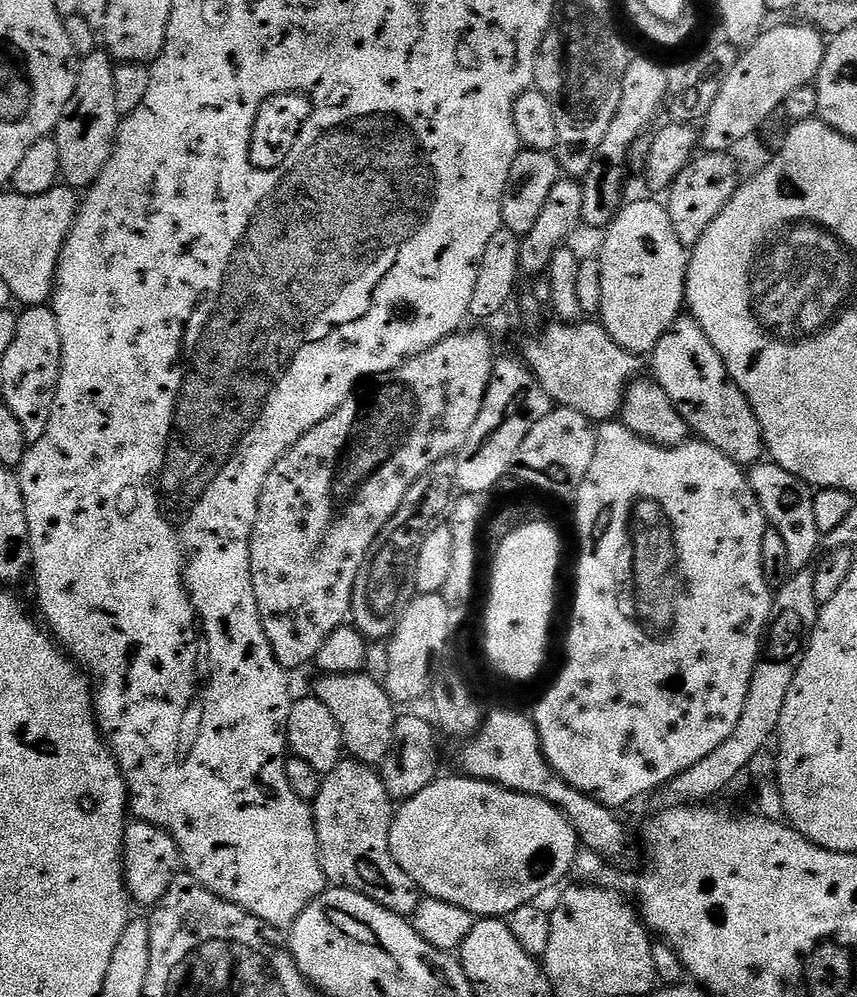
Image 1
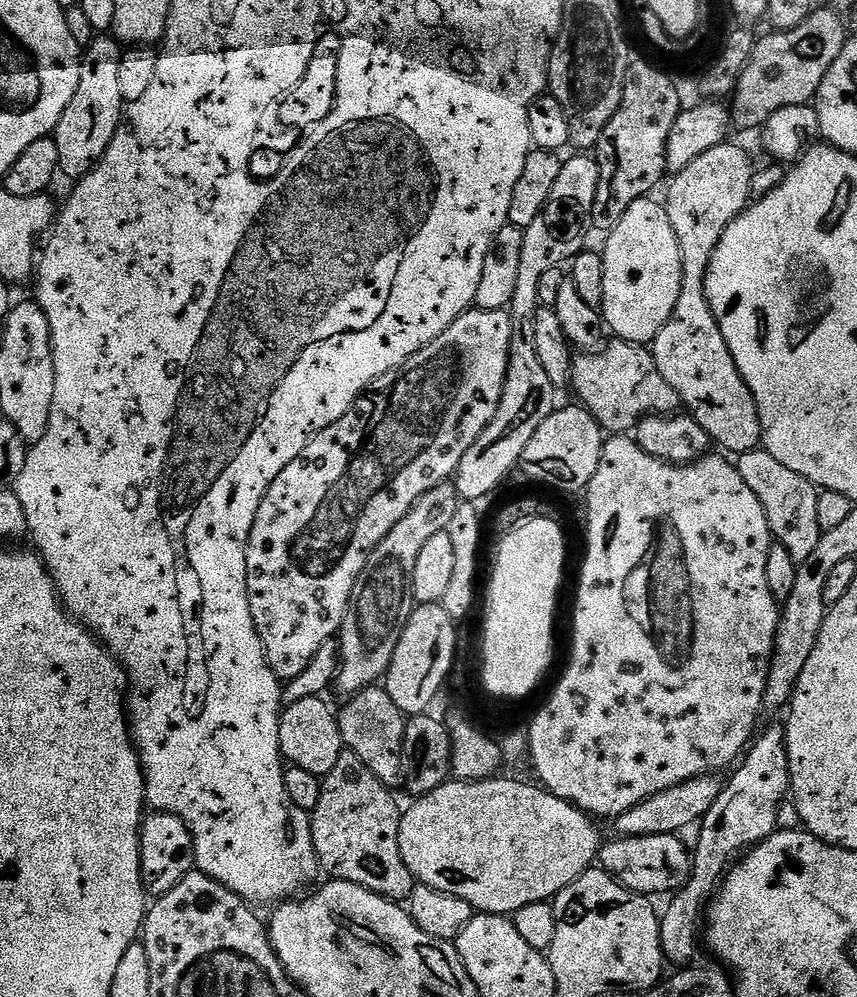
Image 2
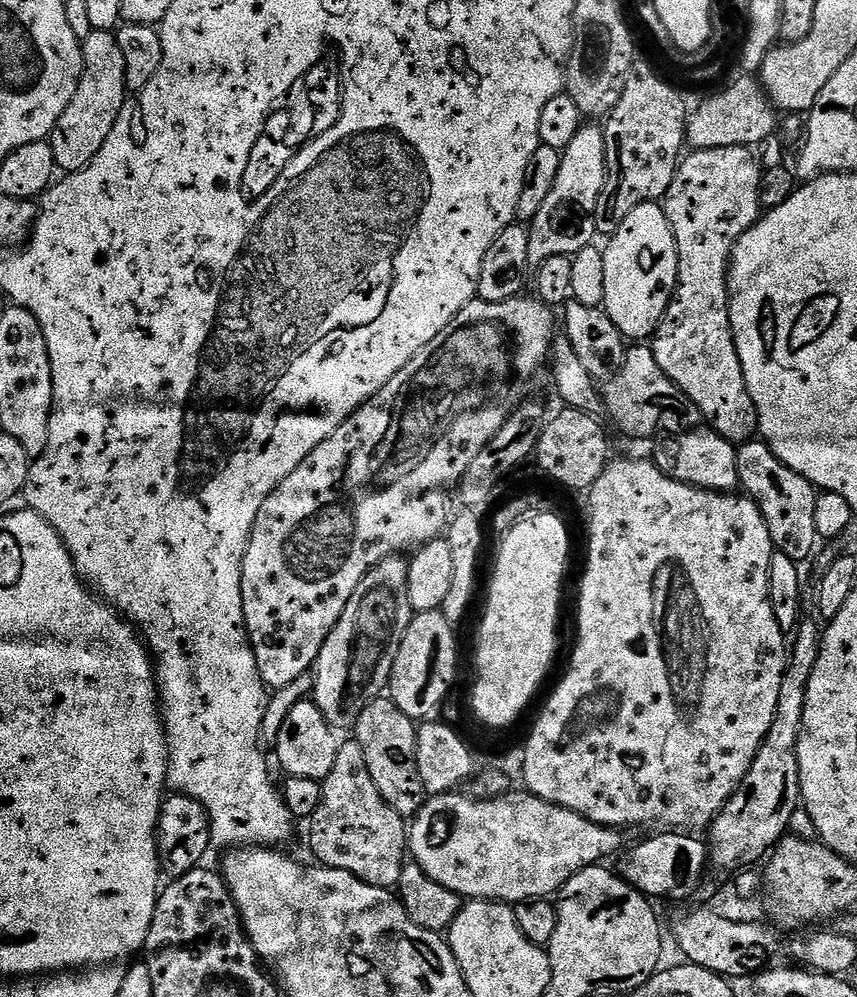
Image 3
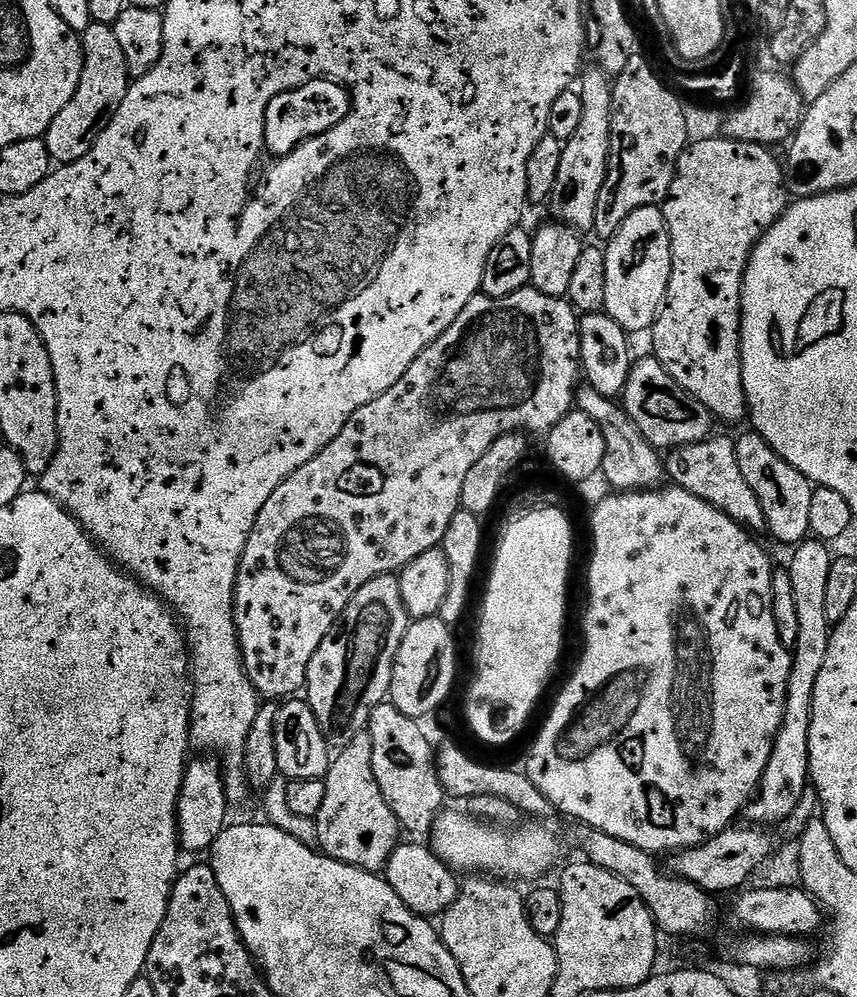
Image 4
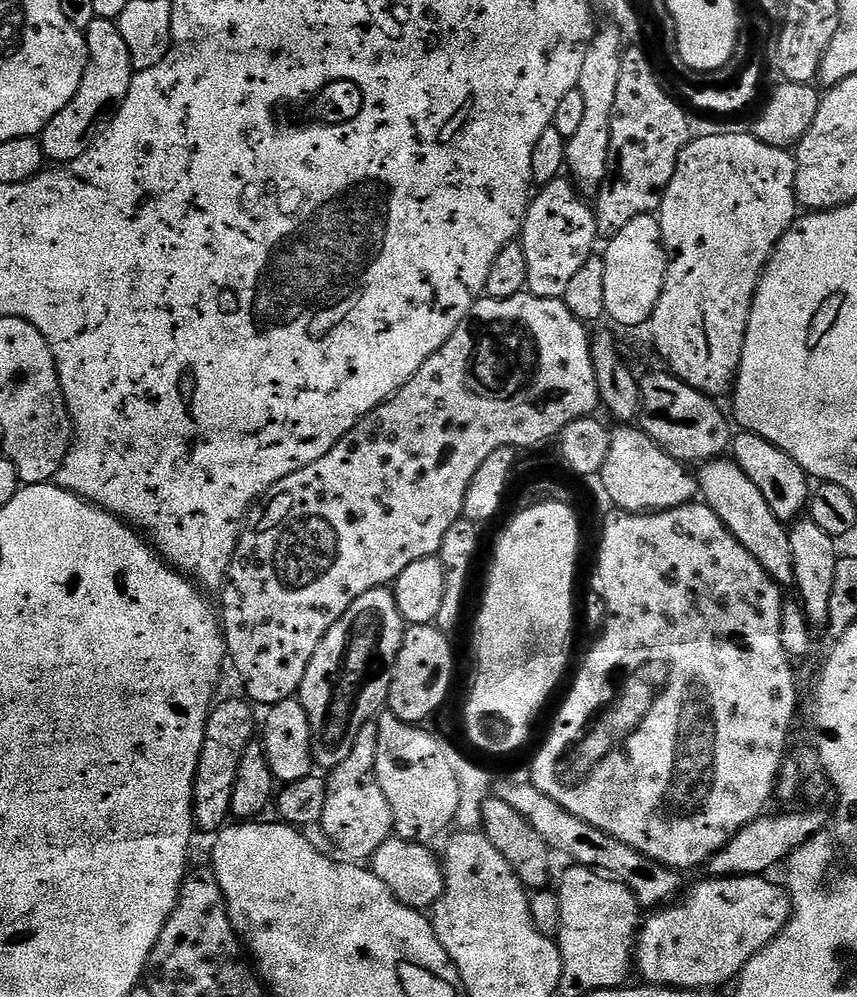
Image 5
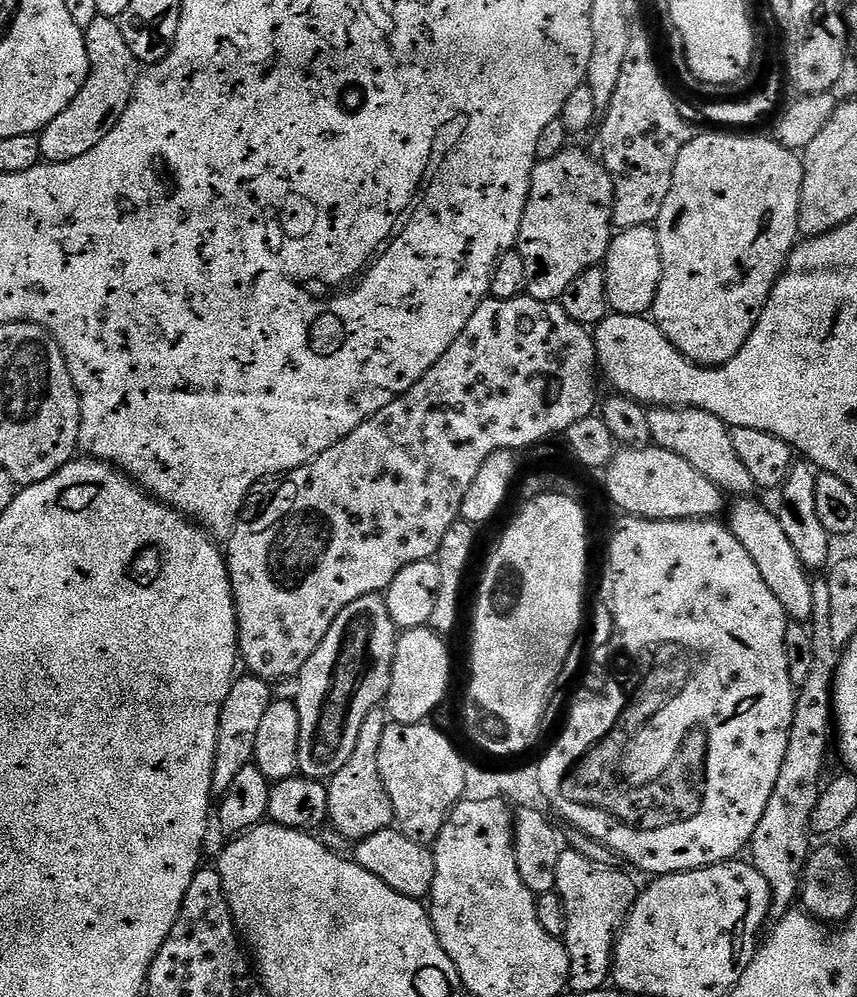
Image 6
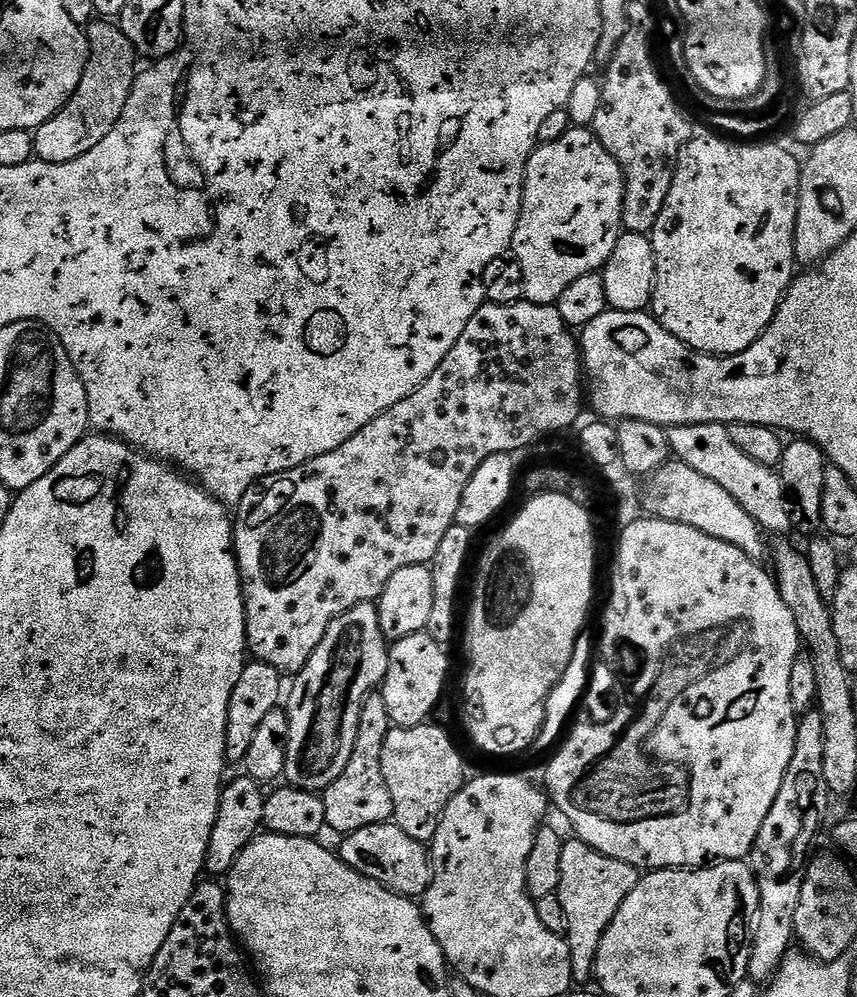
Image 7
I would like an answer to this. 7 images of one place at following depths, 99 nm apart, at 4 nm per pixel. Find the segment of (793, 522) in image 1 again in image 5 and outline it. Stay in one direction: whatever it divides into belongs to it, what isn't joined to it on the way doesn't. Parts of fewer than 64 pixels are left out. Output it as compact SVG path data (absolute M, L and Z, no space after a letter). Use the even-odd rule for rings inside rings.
M740 430L732 437L730 456L742 474L746 474L746 478L758 486L762 498L766 498L770 510L774 510L779 520L795 521L807 509L810 477L802 470L802 466L798 466L798 462L794 462L794 458L790 458L790 454L778 450L778 446L766 442L761 436L755 436L753 432Z

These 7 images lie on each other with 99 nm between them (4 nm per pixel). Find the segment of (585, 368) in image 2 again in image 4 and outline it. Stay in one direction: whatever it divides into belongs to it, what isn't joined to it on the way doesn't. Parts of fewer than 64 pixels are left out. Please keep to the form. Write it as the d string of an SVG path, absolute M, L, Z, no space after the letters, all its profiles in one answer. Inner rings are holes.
M645 355L645 360L637 359L632 365L628 381L624 387L622 407L628 417L638 426L638 430L652 447L657 450L681 448L687 444L697 444L713 435L714 417L698 398L694 398L657 362L655 356Z

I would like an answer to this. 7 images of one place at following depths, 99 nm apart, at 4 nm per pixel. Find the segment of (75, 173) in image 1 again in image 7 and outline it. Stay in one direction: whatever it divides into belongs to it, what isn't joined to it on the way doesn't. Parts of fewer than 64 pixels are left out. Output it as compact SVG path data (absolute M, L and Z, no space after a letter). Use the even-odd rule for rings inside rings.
M108 18L93 20L91 24L87 25L86 35L88 38L88 65L82 74L82 82L78 82L78 90L74 90L74 94L66 102L66 106L62 110L58 110L58 114L54 114L54 118L47 120L41 128L35 129L36 151L34 156L35 159L42 162L65 164L74 162L74 158L82 158L82 154L94 150L94 146L98 146L98 142L102 142L102 138L106 138L106 134L110 134L110 130L114 130L118 118L122 118L122 110L126 110L126 98L130 98L130 90L138 75L136 47L130 42L130 38L126 38L119 23Z

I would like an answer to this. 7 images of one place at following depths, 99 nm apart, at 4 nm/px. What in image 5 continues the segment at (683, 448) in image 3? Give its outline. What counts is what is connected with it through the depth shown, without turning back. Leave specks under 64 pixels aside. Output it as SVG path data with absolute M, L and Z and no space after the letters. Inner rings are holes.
M721 458L719 460L706 460L698 468L698 492L703 503L707 504L714 514L738 538L754 558L758 558L758 566L766 570L766 574L774 583L781 586L794 585L794 557L790 555L790 538L785 521L779 520L770 510L770 505L766 498L762 498L758 486L742 474L742 470L736 465L736 461L731 458Z

